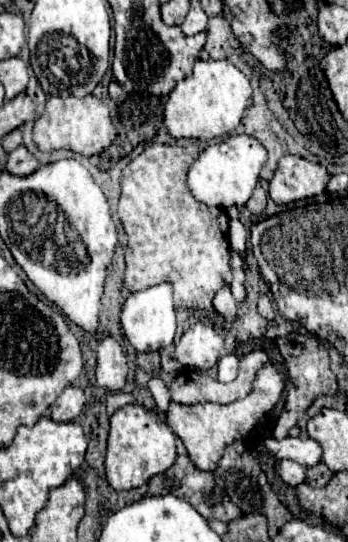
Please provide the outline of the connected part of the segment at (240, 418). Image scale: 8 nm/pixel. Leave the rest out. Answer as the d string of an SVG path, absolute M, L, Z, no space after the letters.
M264 364L264 368L260 368L260 372L258 372L254 392L248 394L244 400L236 400L226 406L210 404L210 402L196 404L196 406L170 402L170 408L166 412L168 426L184 442L190 462L200 470L212 470L212 468L216 468L216 464L228 444L232 444L236 440L246 440L250 436L252 426L256 426L274 408L282 390L284 390L284 382L282 382L280 374L276 372L276 368L272 364Z

